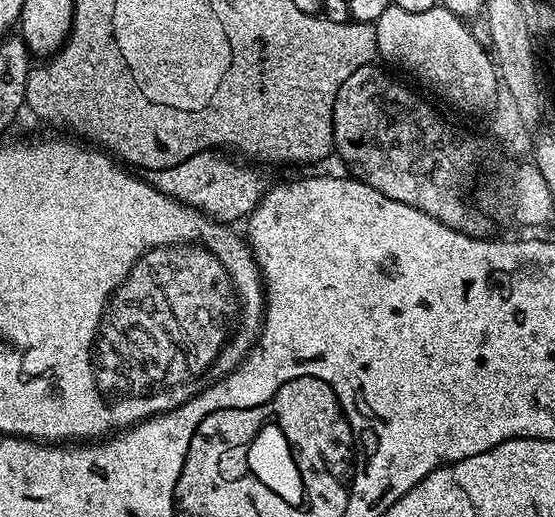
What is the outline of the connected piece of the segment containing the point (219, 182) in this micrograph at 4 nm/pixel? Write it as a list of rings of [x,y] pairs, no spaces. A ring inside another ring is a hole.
[[[205,150],[196,156],[190,156],[180,164],[163,170],[145,171],[144,177],[152,188],[164,192],[172,200],[182,202],[193,210],[199,210],[201,214],[214,222],[238,224],[249,219],[250,215],[258,208],[258,203],[268,189],[268,181],[254,166],[245,166],[237,157],[225,158],[225,153]]]

